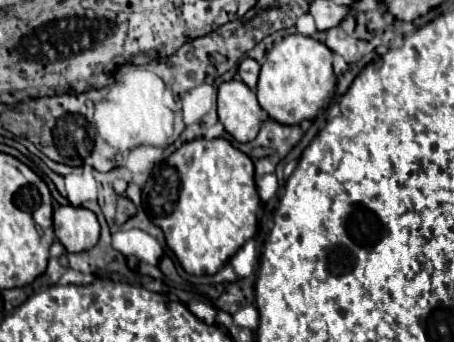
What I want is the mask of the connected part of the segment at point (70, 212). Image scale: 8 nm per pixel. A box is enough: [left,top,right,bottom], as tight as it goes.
[54,206,100,252]

